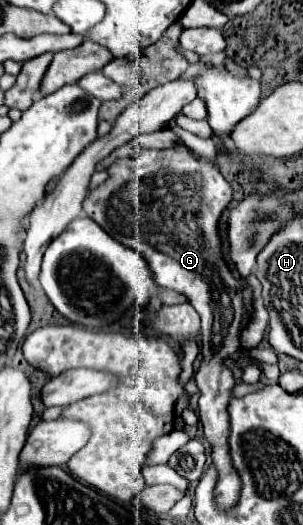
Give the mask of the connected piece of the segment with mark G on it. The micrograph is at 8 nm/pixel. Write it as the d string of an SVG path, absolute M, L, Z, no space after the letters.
M186 145L164 151L146 149L134 159L118 159L106 171L108 179L92 189L82 203L86 215L112 239L142 255L152 279L164 289L182 293L202 319L202 365L194 375L202 393L198 415L212 445L212 463L220 471L218 503L230 507L238 499L240 479L226 449L226 403L232 397L234 377L222 361L240 349L242 297L238 297L238 279L222 259L218 219L232 199L232 187L214 165L198 161Z

